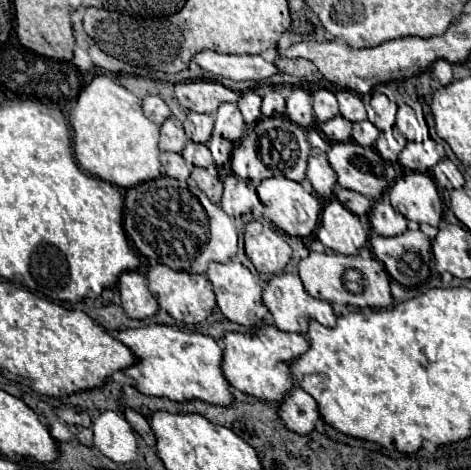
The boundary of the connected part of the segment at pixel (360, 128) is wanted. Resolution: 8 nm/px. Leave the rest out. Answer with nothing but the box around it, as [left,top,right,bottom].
[352,120,378,146]

